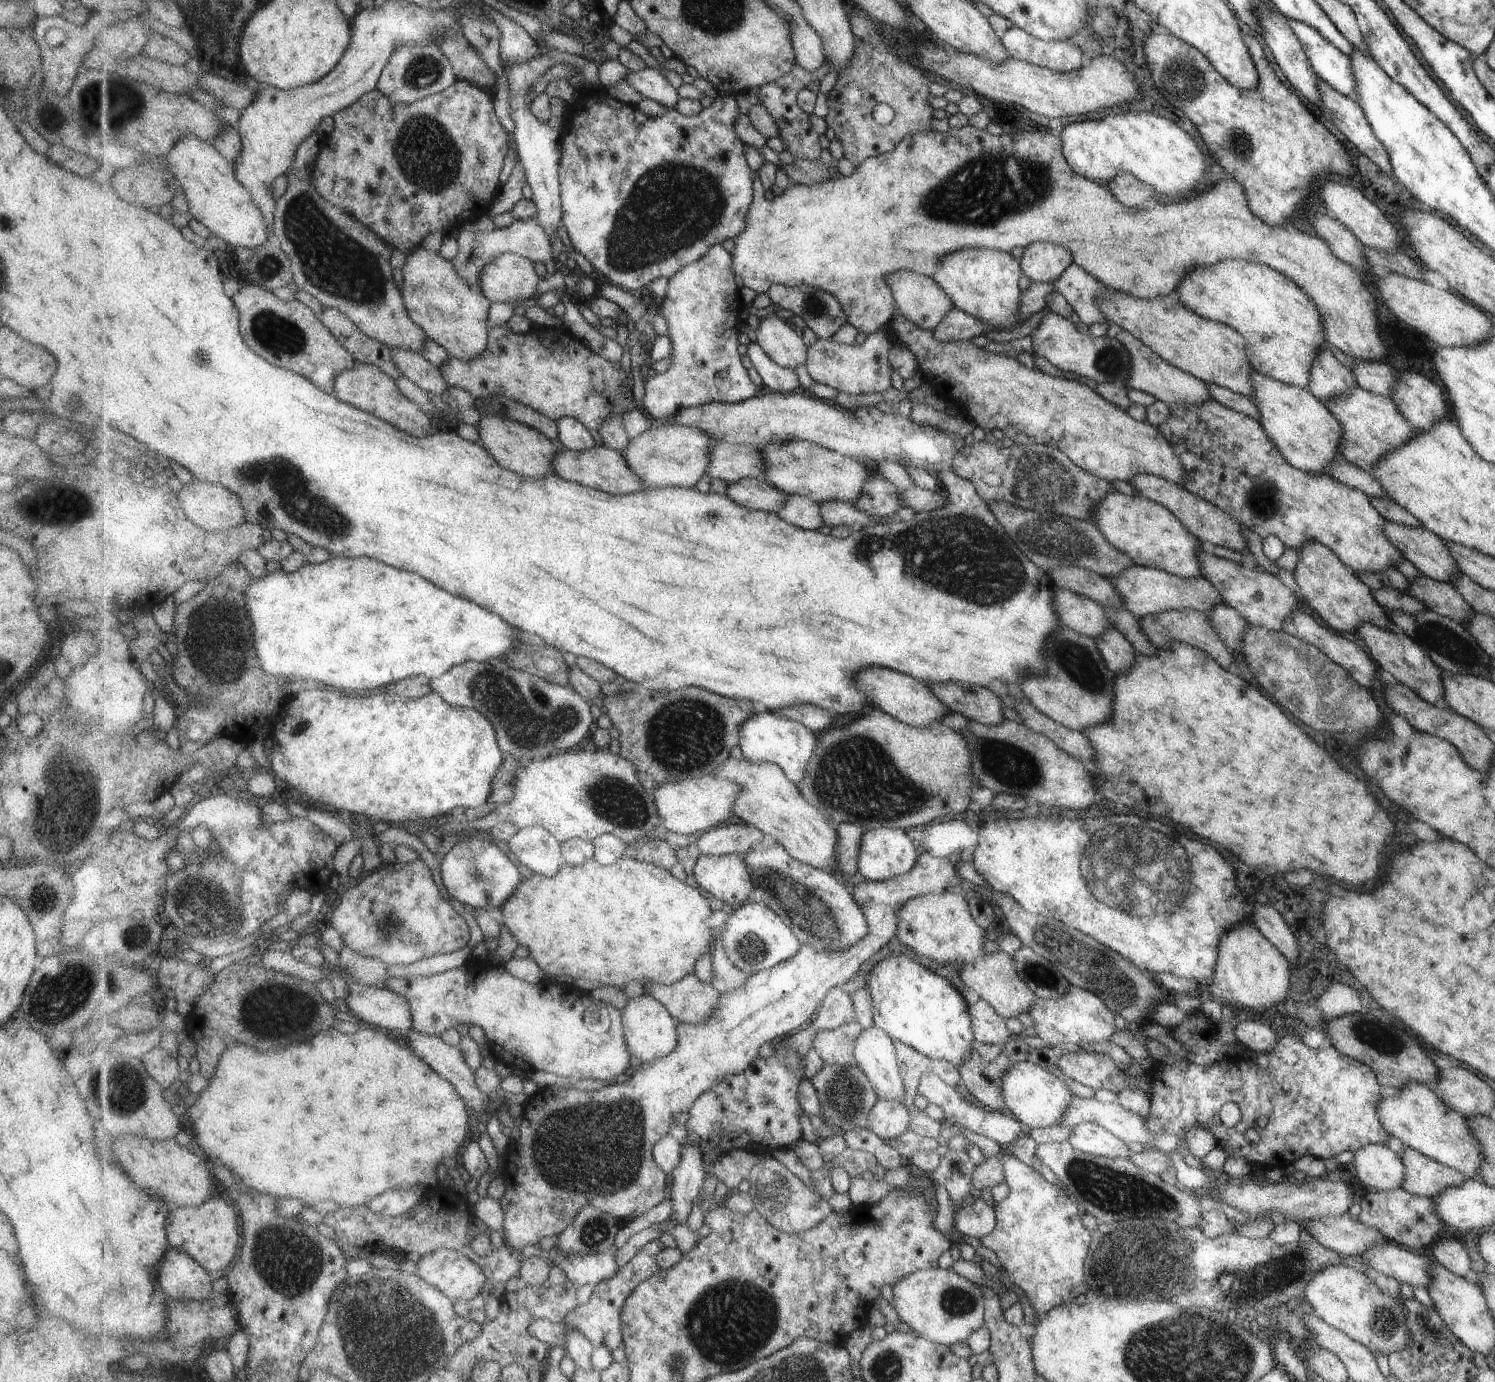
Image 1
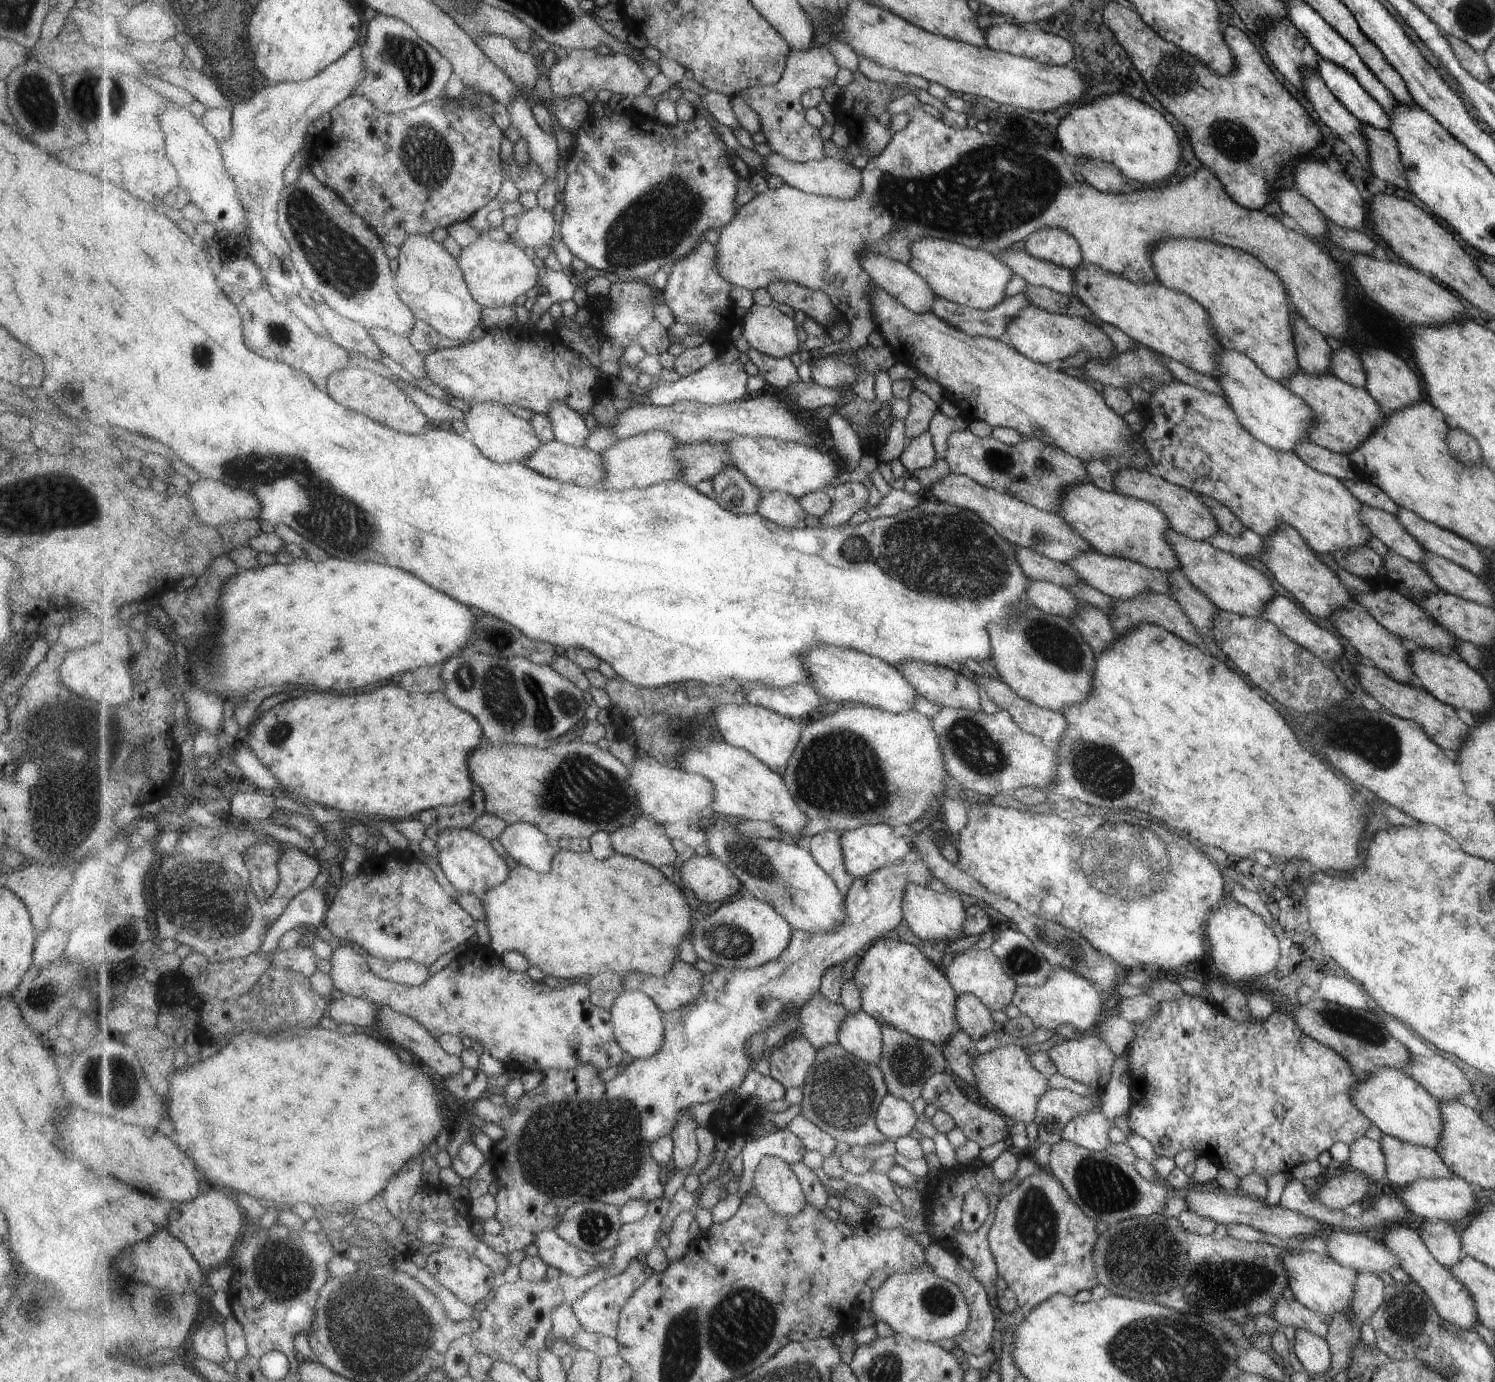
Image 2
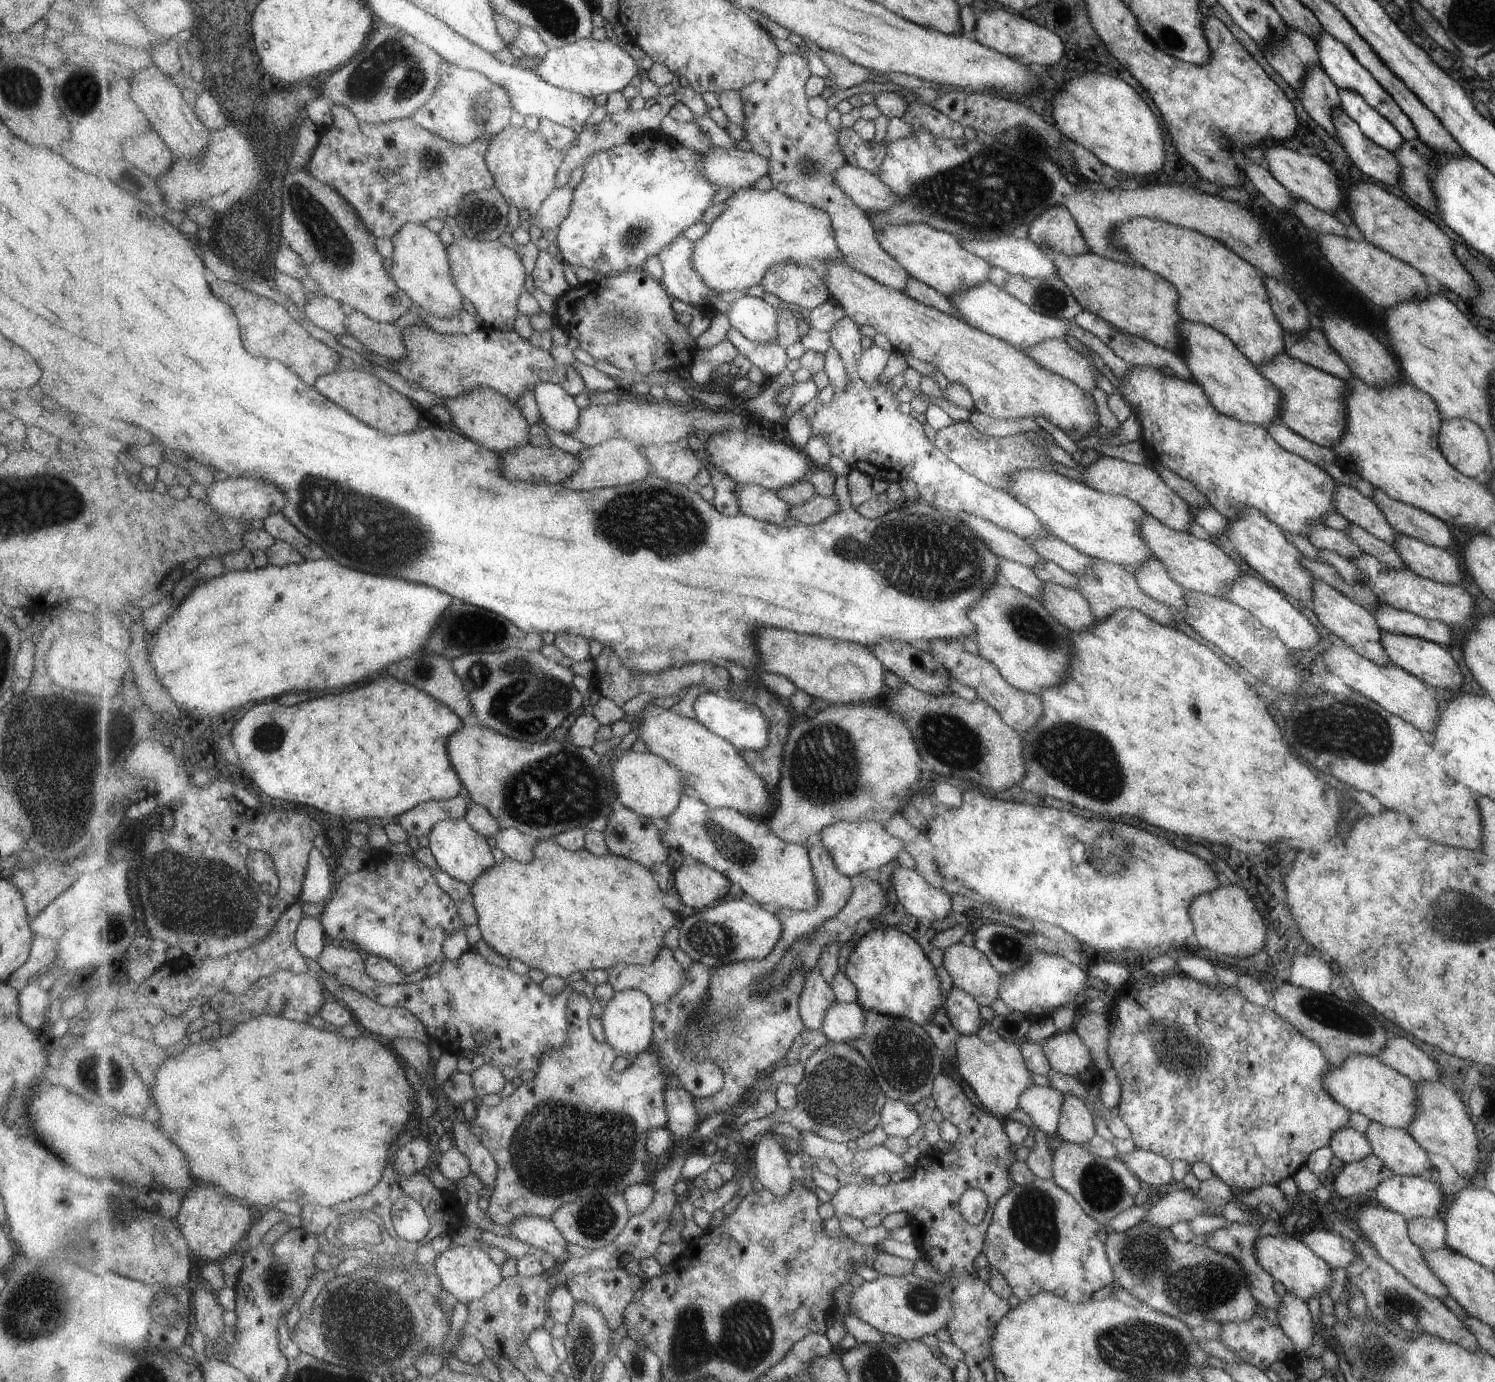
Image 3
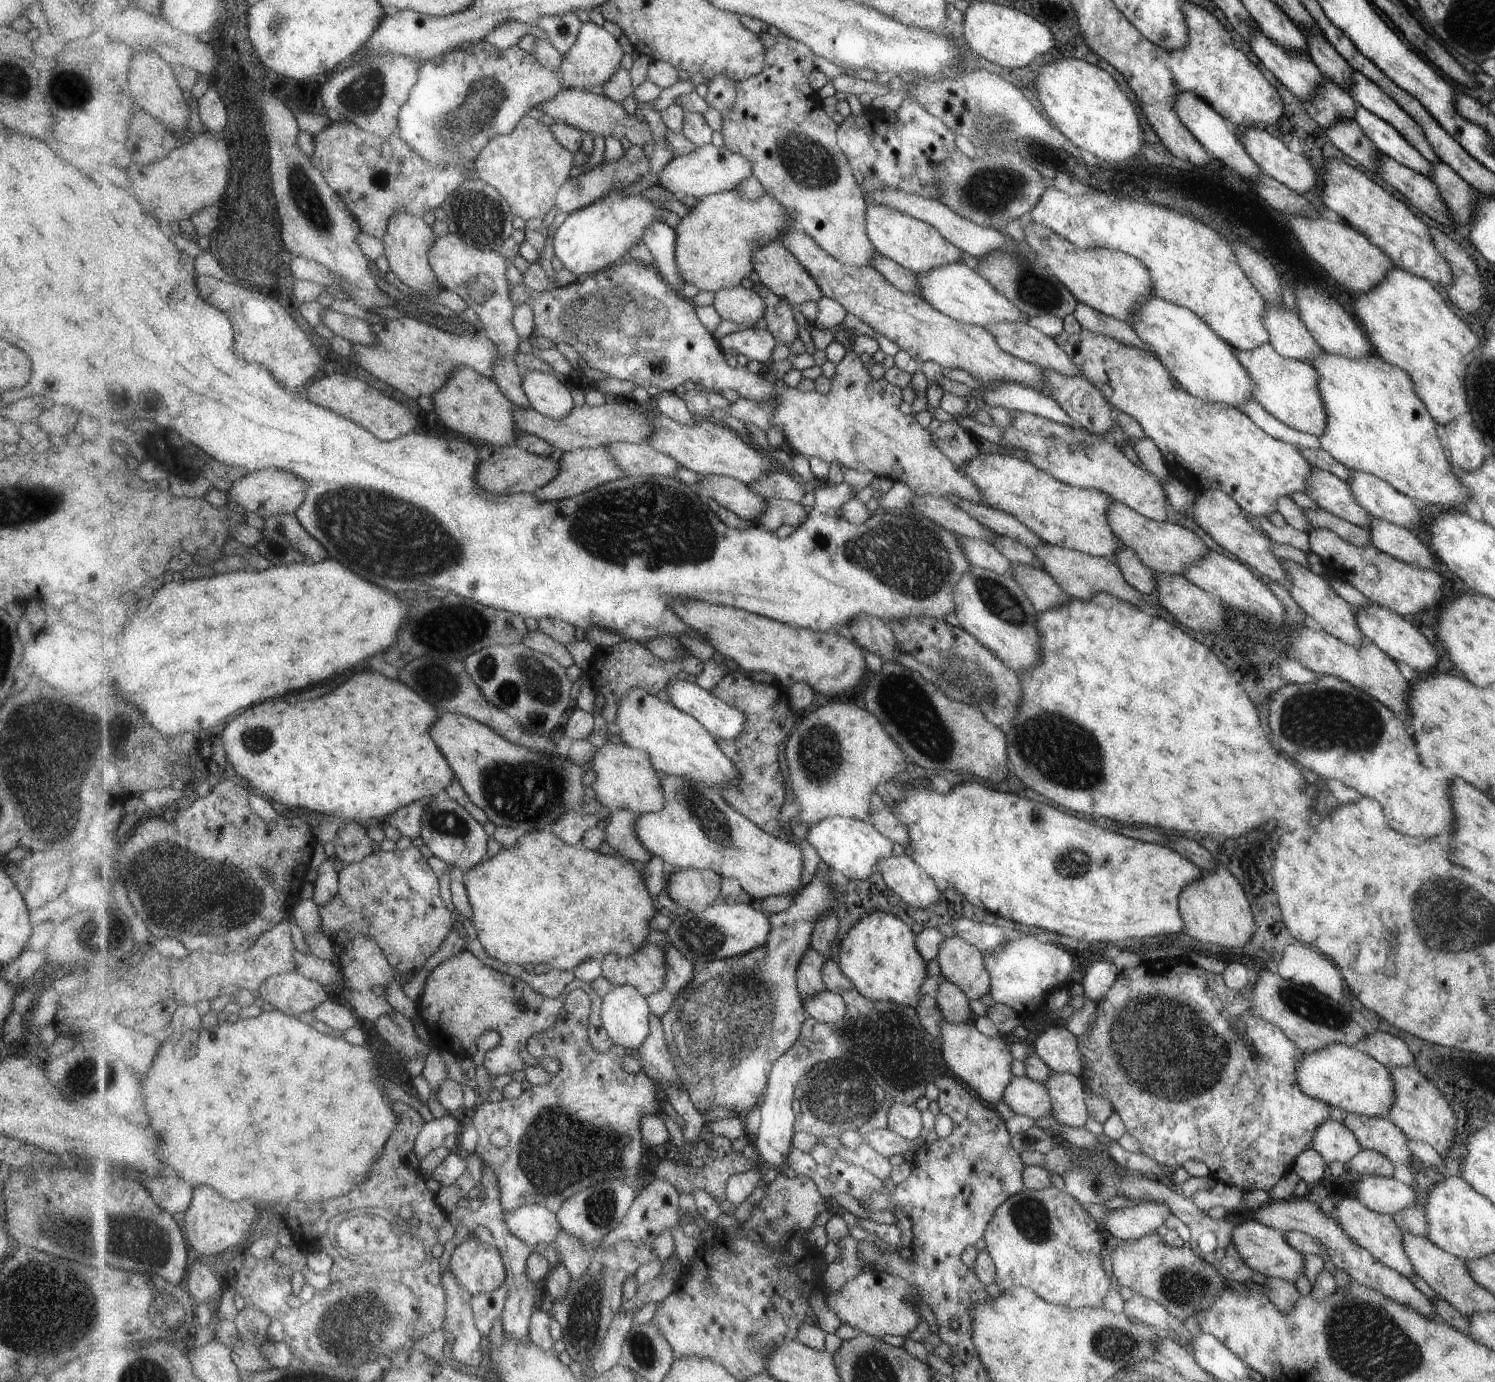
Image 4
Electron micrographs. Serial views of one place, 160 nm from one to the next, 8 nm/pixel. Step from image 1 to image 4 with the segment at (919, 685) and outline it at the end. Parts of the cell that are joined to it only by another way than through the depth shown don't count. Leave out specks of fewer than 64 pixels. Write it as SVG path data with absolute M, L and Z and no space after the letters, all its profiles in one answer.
M679 600L674 610L697 633L705 637L715 650L731 658L745 671L768 672L785 688L799 681L807 681L833 700L841 692L850 692L867 680L869 668L862 646L850 635L835 631L815 632L811 628L795 628L747 610L719 606L699 600Z

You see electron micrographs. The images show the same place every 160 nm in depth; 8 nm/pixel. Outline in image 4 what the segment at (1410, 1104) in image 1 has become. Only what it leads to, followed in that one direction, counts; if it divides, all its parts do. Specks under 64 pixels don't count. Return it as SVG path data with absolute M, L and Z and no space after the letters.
M1331 1043L1318 1051L1303 1053L1295 1066L1298 1087L1307 1096L1335 1106L1345 1113L1385 1117L1394 1103L1394 1084L1390 1070L1367 1053L1343 1043Z

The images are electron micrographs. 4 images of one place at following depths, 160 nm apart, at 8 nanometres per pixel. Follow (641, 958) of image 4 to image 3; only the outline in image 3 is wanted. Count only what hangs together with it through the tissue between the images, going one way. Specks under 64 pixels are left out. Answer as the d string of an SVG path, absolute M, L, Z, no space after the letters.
M663 946L658 958L650 965L626 965L618 964L608 970L609 983L611 983L616 991L625 989L639 989L650 996L654 1005L665 1004L674 994L677 994L681 987L686 985L686 969L675 961L673 950Z

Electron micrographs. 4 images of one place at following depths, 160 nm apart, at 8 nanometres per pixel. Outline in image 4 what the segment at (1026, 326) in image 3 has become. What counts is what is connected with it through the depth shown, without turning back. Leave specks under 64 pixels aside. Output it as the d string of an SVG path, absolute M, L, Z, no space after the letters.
M947 263L935 270L915 274L918 294L933 308L953 320L982 326L987 329L999 323L1026 322L1026 314L1021 312L1011 300L997 292L977 271L964 263Z

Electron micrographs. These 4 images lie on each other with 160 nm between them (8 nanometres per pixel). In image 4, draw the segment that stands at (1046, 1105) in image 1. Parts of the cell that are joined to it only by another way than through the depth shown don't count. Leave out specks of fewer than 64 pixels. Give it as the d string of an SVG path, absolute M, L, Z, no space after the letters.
M942 1018L938 1023L940 1053L948 1069L959 1080L962 1080L963 1084L967 1084L971 1090L975 1090L981 1100L985 1100L989 1104L1000 1101L1003 1090L1012 1078L1011 1072L1009 1072L1011 1052L1009 1052L1005 1040L980 1033L974 1027L972 1020L950 1023Z

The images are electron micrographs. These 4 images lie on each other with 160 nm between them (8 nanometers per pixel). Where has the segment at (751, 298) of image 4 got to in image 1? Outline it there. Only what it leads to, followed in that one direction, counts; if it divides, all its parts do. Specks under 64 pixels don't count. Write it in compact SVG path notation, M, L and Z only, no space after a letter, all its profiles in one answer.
M769 313L760 320L756 334L757 342L779 366L794 369L797 368L797 364L807 365L809 362L809 347L805 346L803 338L801 338L801 331L796 328L794 321L785 320Z

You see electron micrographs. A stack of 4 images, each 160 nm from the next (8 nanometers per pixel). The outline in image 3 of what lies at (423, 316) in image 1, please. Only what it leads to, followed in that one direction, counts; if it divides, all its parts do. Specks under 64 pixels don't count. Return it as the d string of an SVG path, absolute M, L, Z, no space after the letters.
M405 224L392 238L394 251L391 275L395 278L399 288L409 294L414 306L437 318L449 318L455 314L463 314L463 292L455 284L455 274L451 268L448 248L437 233L431 232L427 226L421 224Z

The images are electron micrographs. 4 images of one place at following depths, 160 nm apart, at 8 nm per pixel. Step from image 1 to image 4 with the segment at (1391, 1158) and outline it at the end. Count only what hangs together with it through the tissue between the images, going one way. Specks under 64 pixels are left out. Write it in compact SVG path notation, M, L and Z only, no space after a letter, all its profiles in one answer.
M1327 1119L1315 1130L1312 1148L1326 1163L1334 1160L1347 1163L1362 1150L1350 1129L1332 1119Z

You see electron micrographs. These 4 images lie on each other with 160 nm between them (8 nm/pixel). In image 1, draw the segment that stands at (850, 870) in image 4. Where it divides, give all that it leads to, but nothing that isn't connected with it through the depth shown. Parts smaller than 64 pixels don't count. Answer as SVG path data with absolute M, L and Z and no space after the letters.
M887 826L871 829L862 836L859 875L872 881L884 881L910 870L918 856L903 829Z

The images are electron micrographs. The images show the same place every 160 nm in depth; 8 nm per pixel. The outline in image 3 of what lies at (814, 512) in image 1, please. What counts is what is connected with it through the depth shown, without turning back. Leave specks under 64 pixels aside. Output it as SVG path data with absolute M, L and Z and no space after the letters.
M739 485L737 496L742 514L756 520L782 525L787 517L791 517L789 512L793 506L767 488L758 485Z

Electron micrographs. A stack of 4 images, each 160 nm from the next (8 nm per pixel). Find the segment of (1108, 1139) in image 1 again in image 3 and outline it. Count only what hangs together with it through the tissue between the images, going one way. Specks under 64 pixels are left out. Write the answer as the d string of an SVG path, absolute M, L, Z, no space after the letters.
M1063 1095L1056 1135L1062 1141L1075 1145L1085 1144L1093 1139L1095 1128L1093 1116L1086 1108L1085 1102L1077 1096Z

